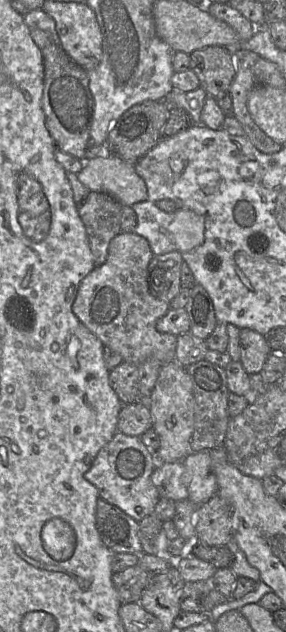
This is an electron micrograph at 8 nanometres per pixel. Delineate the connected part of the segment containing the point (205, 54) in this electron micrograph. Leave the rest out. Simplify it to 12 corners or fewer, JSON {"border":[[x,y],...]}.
{"border":[[233,50],[190,53],[190,70],[209,97],[228,93],[236,74]]}

